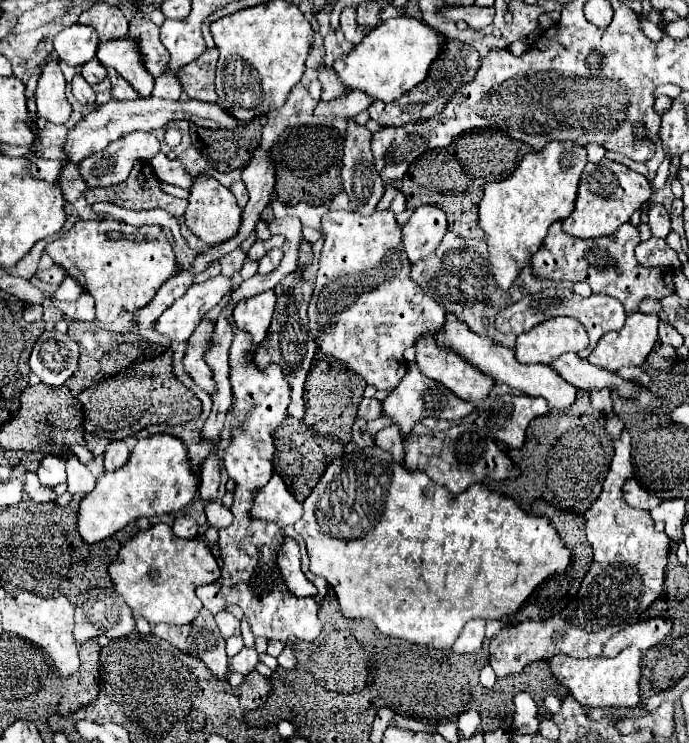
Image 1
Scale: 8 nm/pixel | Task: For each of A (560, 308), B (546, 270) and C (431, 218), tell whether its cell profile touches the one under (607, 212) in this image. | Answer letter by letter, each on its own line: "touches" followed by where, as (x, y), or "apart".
A: apart
B: touches (589, 238)
C: apart

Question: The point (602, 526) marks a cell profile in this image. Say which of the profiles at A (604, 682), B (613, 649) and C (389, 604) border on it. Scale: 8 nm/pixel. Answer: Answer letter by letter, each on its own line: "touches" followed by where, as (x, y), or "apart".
A: touches (574, 656)
B: touches (617, 633)
C: touches (497, 633)

